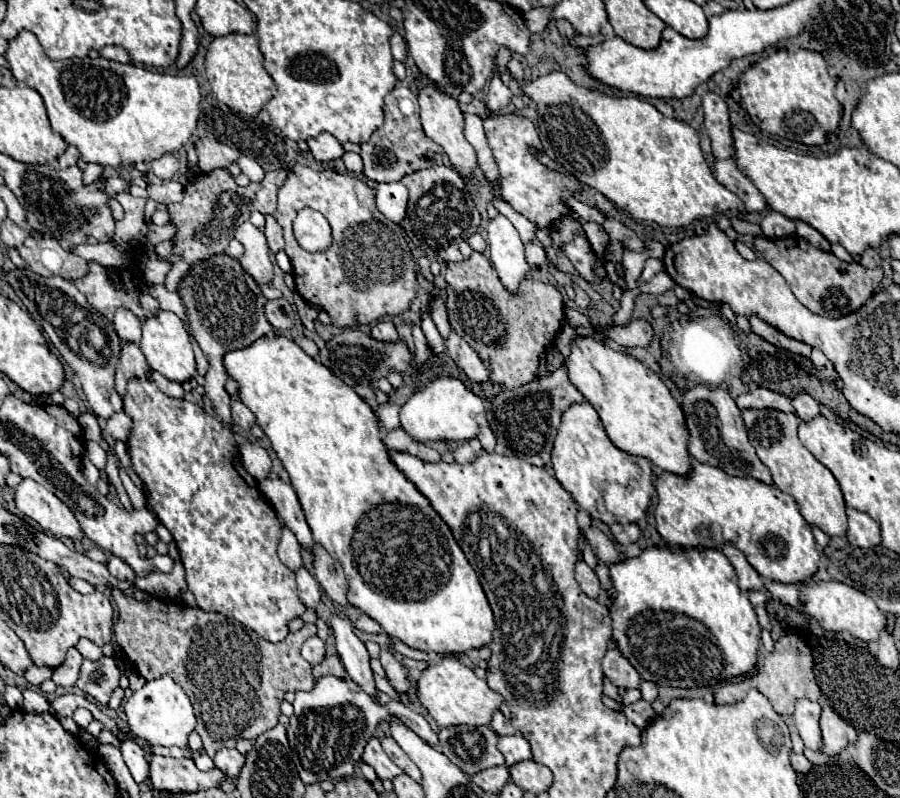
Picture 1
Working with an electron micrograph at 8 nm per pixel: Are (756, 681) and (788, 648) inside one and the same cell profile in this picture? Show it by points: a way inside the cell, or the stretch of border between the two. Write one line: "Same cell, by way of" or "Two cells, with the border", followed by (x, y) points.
Same cell, by way of (774, 671)

